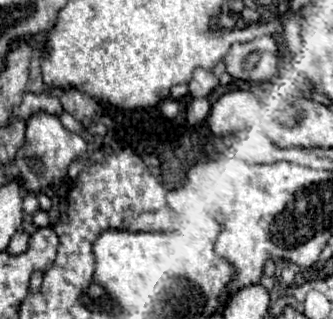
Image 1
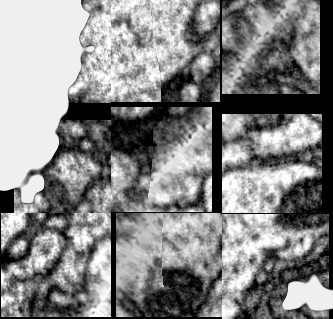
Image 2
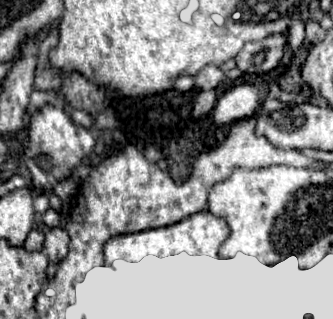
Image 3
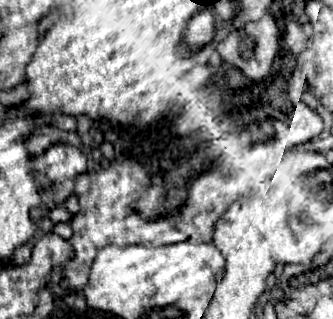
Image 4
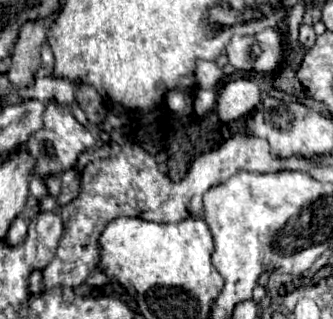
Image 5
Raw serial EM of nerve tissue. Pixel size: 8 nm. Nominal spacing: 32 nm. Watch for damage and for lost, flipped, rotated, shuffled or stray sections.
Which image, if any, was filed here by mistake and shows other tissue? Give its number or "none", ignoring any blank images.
none

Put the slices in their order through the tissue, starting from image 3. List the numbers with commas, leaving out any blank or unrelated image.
3, 1, 5, 2, 4

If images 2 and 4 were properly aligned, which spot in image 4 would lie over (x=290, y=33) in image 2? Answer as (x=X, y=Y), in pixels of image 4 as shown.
(x=291, y=69)

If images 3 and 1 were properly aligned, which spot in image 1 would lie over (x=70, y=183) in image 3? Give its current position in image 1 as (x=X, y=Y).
(x=59, y=182)

